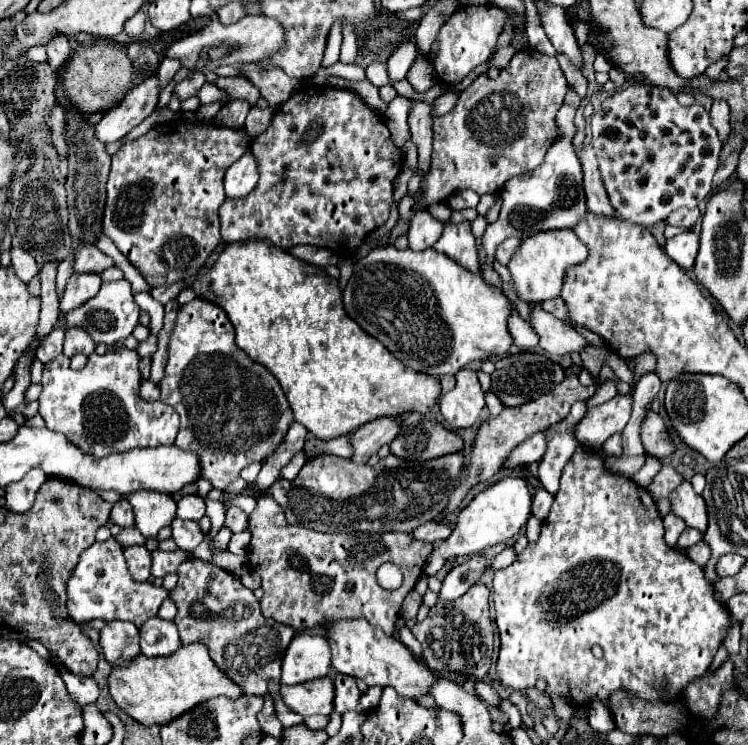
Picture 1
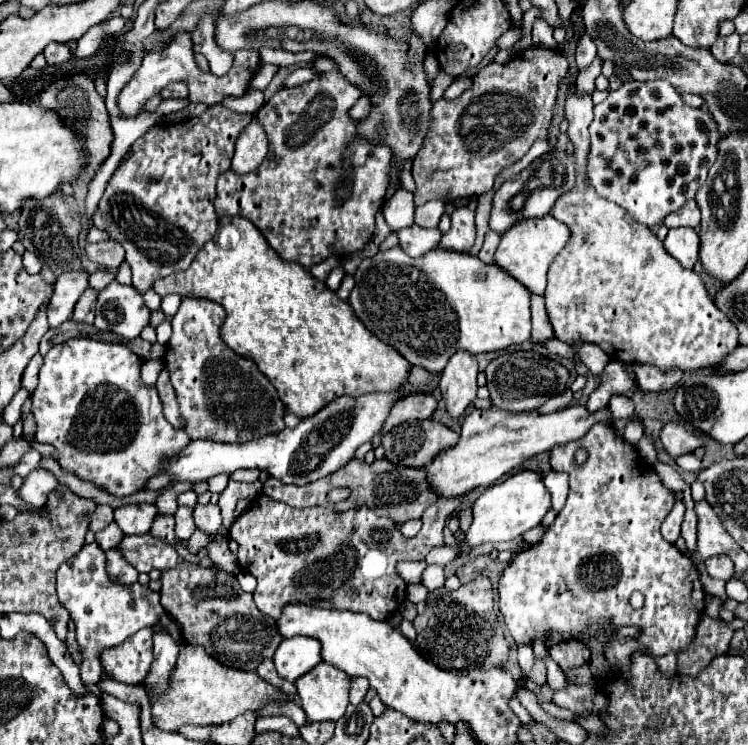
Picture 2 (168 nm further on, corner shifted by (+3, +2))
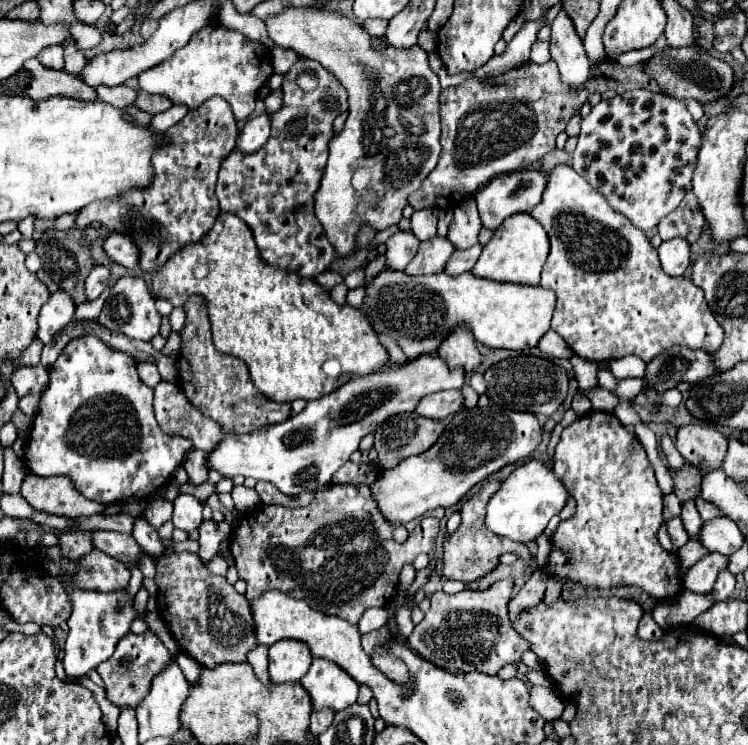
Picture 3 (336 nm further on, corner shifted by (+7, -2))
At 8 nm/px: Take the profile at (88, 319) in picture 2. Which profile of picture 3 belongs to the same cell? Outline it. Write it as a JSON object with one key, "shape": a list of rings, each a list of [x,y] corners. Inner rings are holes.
{"shape":[[[94,266],[94,270],[86,278],[88,300],[96,300],[108,284],[110,284],[110,270],[106,266]]]}

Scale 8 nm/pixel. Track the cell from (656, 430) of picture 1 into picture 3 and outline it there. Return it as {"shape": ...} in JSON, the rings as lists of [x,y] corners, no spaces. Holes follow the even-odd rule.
{"shape":[[[688,424],[678,430],[676,450],[688,464],[712,472],[724,462],[728,452],[728,438],[712,426]]]}

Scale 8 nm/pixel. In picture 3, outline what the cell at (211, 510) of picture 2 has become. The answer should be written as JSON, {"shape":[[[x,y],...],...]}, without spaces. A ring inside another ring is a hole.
{"shape":[[[212,520],[200,524],[200,550],[198,556],[202,562],[210,562],[220,552],[220,542],[230,536],[230,526],[226,522],[214,524]]]}

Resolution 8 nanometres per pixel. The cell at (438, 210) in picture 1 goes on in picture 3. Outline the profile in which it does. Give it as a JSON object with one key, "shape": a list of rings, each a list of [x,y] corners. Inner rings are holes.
{"shape":[[[434,208],[414,212],[410,220],[412,220],[412,232],[418,240],[424,242],[436,236],[436,210]]]}

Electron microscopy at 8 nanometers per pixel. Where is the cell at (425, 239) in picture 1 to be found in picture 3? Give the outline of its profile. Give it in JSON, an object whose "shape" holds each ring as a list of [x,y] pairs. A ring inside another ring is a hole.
{"shape":[[[396,232],[386,242],[386,262],[388,270],[404,270],[408,262],[416,256],[420,240],[412,232]]]}

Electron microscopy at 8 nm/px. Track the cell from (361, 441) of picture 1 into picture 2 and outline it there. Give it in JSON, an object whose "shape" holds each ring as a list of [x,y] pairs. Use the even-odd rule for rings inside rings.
{"shape":[[[410,394],[410,396],[400,398],[390,408],[380,432],[372,438],[372,448],[378,448],[380,442],[382,442],[382,436],[388,434],[394,426],[398,426],[402,422],[408,422],[408,420],[430,418],[434,410],[436,410],[436,400],[430,394]]]}

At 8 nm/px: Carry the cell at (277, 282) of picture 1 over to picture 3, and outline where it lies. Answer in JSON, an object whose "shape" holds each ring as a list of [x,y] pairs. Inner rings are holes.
{"shape":[[[222,212],[202,242],[192,242],[172,254],[166,266],[154,274],[152,294],[172,302],[174,306],[184,306],[192,294],[202,296],[208,308],[214,348],[240,358],[248,366],[254,386],[274,402],[322,398],[340,388],[352,376],[378,372],[388,358],[364,312],[348,304],[336,304],[328,298],[328,290],[312,278],[302,278],[290,270],[274,268],[268,262],[262,262],[252,230],[234,214]]]}

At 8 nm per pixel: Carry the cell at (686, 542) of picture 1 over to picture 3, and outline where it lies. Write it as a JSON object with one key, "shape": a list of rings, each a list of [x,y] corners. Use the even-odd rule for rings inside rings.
{"shape":[[[696,496],[690,498],[690,500],[686,500],[686,502],[682,502],[682,514],[680,514],[680,518],[682,518],[688,534],[694,538],[700,532],[700,528],[702,528],[702,518],[700,518],[700,514],[696,510]]]}

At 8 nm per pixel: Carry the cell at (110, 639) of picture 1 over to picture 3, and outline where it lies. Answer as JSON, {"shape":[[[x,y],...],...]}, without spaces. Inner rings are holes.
{"shape":[[[146,630],[144,634],[128,632],[118,642],[116,652],[106,662],[96,666],[96,670],[98,670],[98,674],[102,676],[102,682],[104,682],[106,698],[112,704],[116,704],[118,708],[138,708],[138,704],[150,692],[152,678],[156,674],[160,674],[170,664],[172,658],[174,658],[174,654],[162,644],[162,640],[152,630]]]}

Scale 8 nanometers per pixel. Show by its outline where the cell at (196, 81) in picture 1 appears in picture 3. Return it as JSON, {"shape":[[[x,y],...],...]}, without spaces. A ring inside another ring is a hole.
{"shape":[[[138,92],[136,100],[134,100],[134,106],[142,112],[148,112],[148,114],[160,114],[164,110],[168,110],[172,106],[172,102],[168,98],[162,98],[162,96],[152,96],[152,94],[146,94],[146,92]]]}

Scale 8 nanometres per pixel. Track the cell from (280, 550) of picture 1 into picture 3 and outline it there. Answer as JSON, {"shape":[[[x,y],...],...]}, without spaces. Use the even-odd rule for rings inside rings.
{"shape":[[[330,484],[316,492],[312,502],[304,508],[262,506],[258,514],[244,516],[232,532],[230,552],[236,560],[240,580],[248,584],[246,598],[258,598],[262,592],[276,588],[288,596],[306,600],[314,610],[330,616],[340,616],[350,624],[358,624],[360,616],[372,606],[386,606],[394,600],[398,590],[398,576],[404,564],[410,564],[420,552],[434,554],[440,522],[436,518],[422,518],[410,532],[408,542],[398,544],[392,538],[392,526],[374,510],[368,486]]]}

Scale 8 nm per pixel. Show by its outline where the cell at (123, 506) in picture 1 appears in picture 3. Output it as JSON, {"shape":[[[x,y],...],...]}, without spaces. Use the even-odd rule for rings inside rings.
{"shape":[[[140,516],[136,526],[134,526],[134,540],[138,542],[138,546],[150,554],[154,560],[158,560],[162,554],[164,554],[164,544],[162,544],[162,538],[158,536],[158,532]]]}

